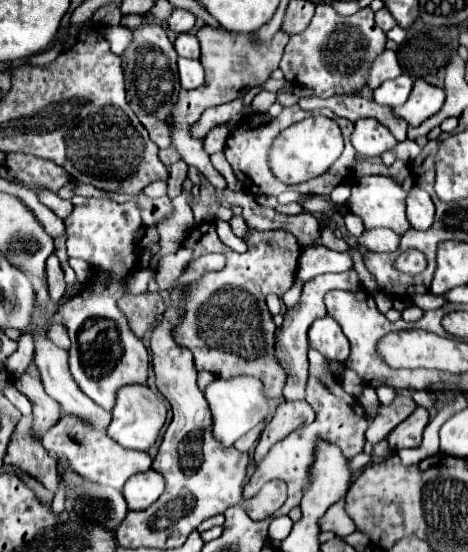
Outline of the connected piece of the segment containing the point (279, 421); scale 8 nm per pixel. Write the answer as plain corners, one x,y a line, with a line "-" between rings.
281,403
275,411
275,417
269,421
269,425
265,427
257,447
255,447
255,463
261,463
263,457
267,455
269,447
275,445
277,441
285,439
289,433
293,433
299,427
305,427
309,423
315,421
315,413
311,411
309,403

